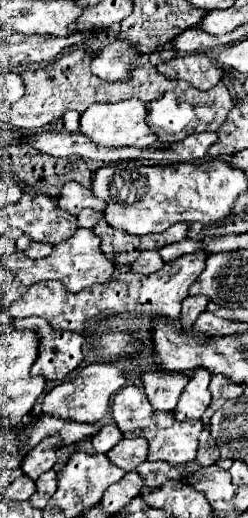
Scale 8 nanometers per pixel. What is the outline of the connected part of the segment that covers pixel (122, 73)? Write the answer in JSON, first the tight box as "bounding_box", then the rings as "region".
{"bounding_box":[90,42,176,82],"region":[[[112,42],[112,44],[108,44],[96,52],[96,56],[90,62],[90,70],[94,76],[98,76],[104,82],[120,82],[120,80],[130,78],[132,68],[140,68],[146,64],[156,66],[164,60],[170,60],[172,56],[176,56],[176,52],[172,52],[170,44],[166,44],[164,50],[156,50],[152,54],[138,56],[130,48],[130,44]]]}

